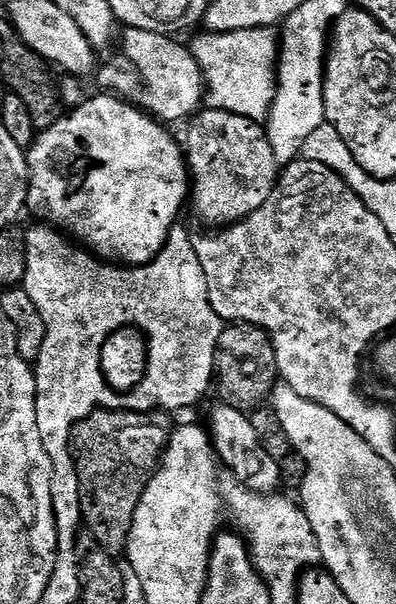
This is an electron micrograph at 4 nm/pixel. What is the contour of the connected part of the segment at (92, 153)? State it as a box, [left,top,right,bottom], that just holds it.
[27,94,191,266]

